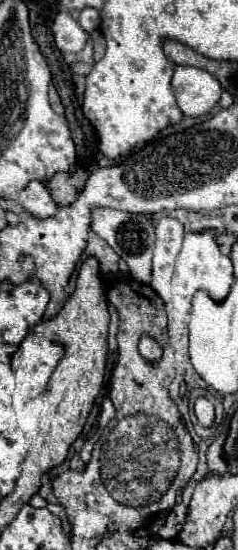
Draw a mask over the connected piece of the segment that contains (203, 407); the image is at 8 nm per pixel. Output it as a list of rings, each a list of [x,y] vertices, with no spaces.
[[[199,397],[194,404],[197,421],[204,427],[210,427],[215,420],[215,409],[205,397]]]

